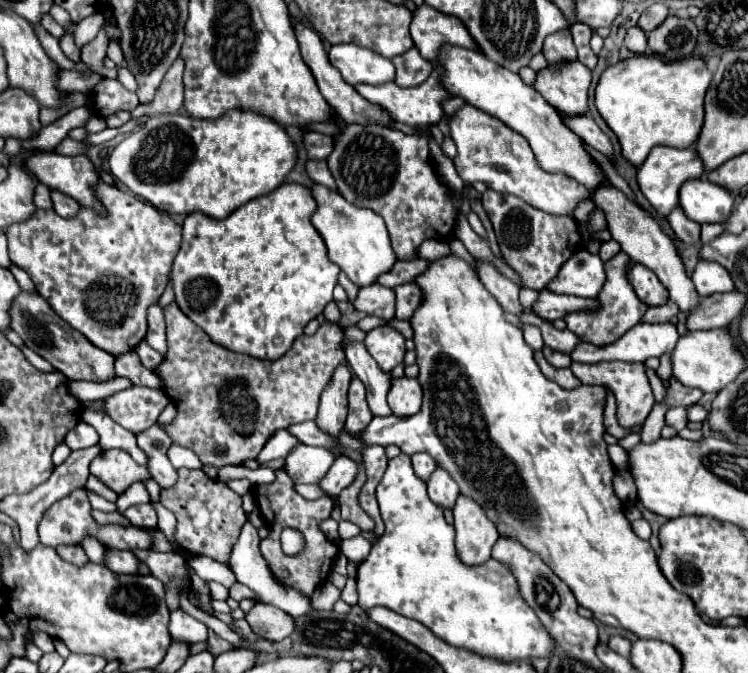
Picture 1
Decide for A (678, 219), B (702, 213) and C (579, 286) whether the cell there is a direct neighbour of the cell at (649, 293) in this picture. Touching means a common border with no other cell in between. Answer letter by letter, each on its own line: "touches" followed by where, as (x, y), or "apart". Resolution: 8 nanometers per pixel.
A: apart
B: apart
C: apart

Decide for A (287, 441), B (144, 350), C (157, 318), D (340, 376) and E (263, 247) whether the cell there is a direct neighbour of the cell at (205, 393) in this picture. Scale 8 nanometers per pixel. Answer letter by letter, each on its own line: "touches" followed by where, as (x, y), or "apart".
A: touches (269, 439)
B: touches (159, 363)
C: touches (166, 330)
D: touches (325, 387)
E: touches (227, 347)

